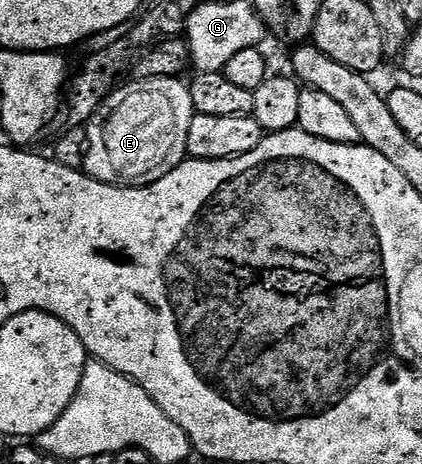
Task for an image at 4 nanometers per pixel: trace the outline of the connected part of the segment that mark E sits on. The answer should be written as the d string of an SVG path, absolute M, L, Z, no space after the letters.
M145 78L132 80L128 90L117 88L104 102L99 115L87 127L88 151L83 164L85 174L100 182L111 182L114 186L131 188L148 186L151 182L162 180L174 168L185 161L188 153L188 133L194 117L192 101L187 85L179 78Z

